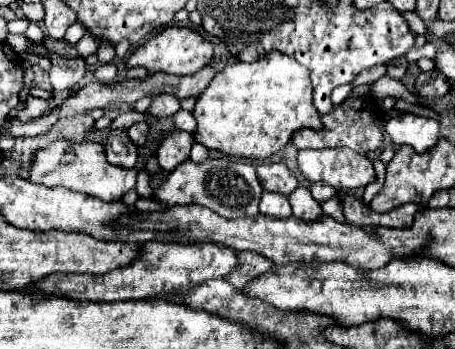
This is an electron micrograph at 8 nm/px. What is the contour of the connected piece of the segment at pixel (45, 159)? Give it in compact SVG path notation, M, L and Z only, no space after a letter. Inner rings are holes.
M94 141L52 143L46 149L40 149L36 153L36 159L30 171L32 183L42 183L48 187L66 187L70 191L86 193L104 201L116 201L124 193L136 189L136 177L138 177L138 169L124 171L122 167L112 167L106 161L102 143L94 143Z

